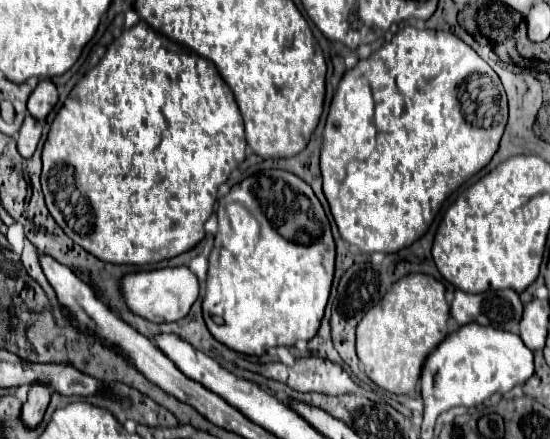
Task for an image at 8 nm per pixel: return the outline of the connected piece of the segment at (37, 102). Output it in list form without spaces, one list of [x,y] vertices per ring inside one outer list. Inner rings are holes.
[[[41,79],[39,85],[35,87],[35,91],[31,93],[27,107],[29,107],[29,113],[35,119],[41,121],[41,119],[45,119],[53,111],[53,107],[55,107],[57,101],[59,101],[57,87],[49,79]]]

